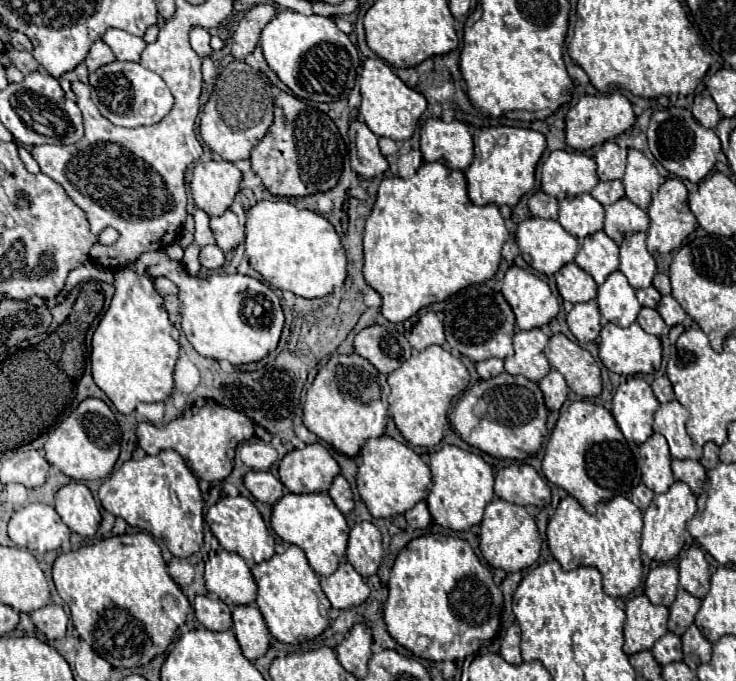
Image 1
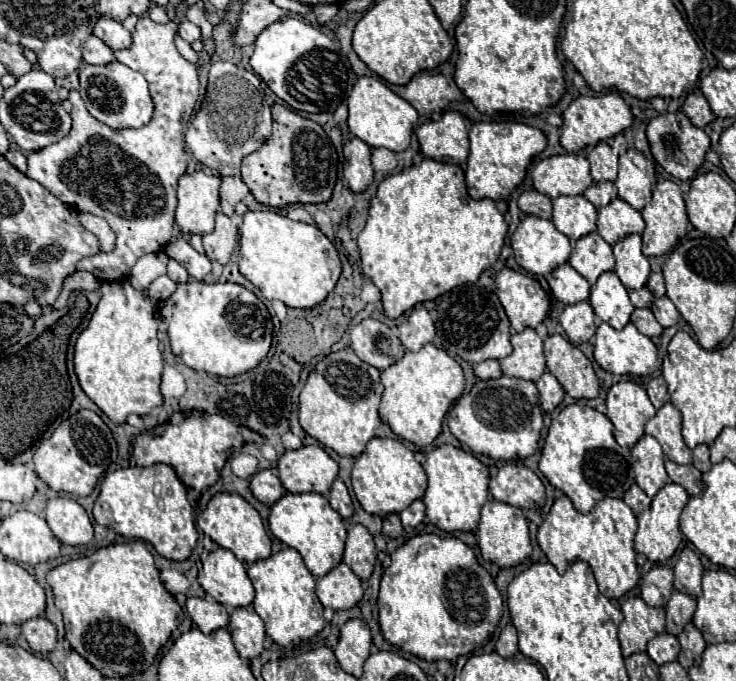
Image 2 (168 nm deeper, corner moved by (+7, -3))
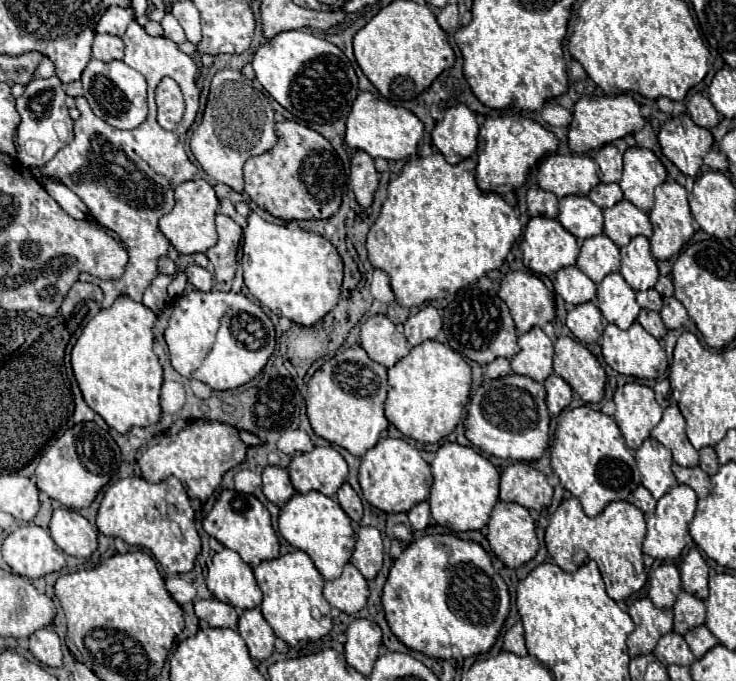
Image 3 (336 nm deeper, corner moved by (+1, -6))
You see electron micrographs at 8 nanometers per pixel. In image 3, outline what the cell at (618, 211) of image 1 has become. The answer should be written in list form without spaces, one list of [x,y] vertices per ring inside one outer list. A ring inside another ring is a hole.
[[[625,199],[611,209],[605,209],[603,215],[605,215],[605,235],[617,247],[625,247],[637,235],[649,237],[653,233],[649,217]]]

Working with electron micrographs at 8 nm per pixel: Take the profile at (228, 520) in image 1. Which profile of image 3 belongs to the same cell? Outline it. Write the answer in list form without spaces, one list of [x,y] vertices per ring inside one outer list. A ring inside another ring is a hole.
[[[233,489],[223,491],[215,501],[211,513],[203,519],[203,529],[219,543],[223,543],[227,549],[237,551],[241,559],[251,567],[259,565],[261,561],[279,557],[279,539],[271,525],[269,511],[255,495],[243,495]]]

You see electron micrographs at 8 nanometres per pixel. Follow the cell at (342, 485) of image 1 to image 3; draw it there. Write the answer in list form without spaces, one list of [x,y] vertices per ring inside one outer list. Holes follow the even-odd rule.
[[[345,481],[343,485],[341,485],[341,489],[337,491],[337,501],[339,501],[339,505],[343,507],[343,511],[349,515],[349,519],[353,519],[353,521],[361,521],[361,515],[363,515],[363,505],[361,505],[361,499],[359,499],[359,495],[353,491],[353,487]]]

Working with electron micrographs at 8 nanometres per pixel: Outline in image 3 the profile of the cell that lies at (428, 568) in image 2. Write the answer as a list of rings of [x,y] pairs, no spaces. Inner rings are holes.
[[[425,535],[411,543],[393,563],[383,589],[383,611],[393,635],[409,649],[433,659],[463,661],[487,653],[495,645],[509,613],[509,591],[505,581],[493,571],[491,557],[481,545],[455,535]]]

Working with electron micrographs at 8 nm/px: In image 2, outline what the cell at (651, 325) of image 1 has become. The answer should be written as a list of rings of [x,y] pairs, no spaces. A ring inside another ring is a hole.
[[[637,308],[637,310],[631,314],[631,322],[637,326],[637,330],[639,330],[641,334],[645,334],[645,336],[649,336],[649,338],[661,336],[661,332],[663,332],[661,324],[655,320],[655,316],[653,316],[653,312],[651,312],[649,308],[643,308],[643,310]]]

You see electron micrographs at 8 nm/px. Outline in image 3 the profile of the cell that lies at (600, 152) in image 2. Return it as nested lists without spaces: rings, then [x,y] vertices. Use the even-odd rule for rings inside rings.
[[[605,145],[597,155],[595,161],[601,169],[601,181],[603,183],[617,183],[621,179],[623,171],[623,155],[615,145]]]

